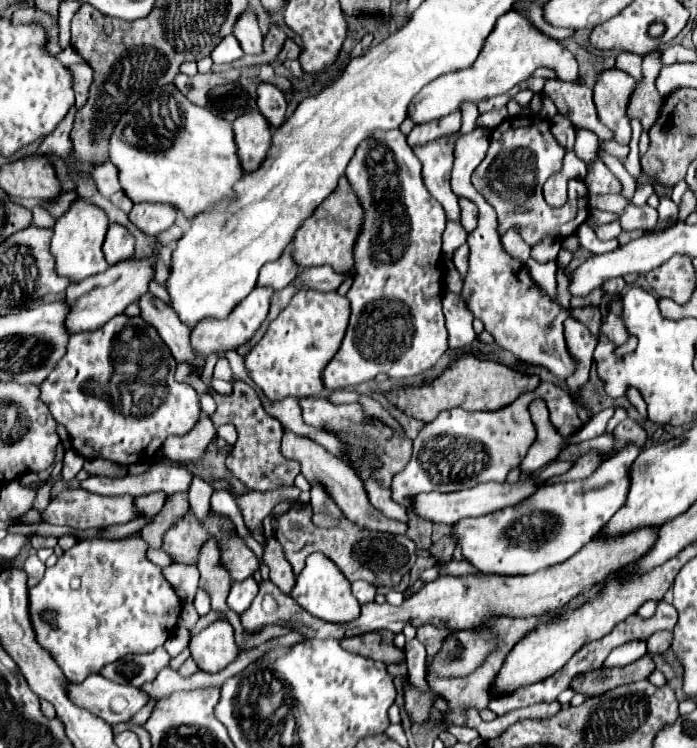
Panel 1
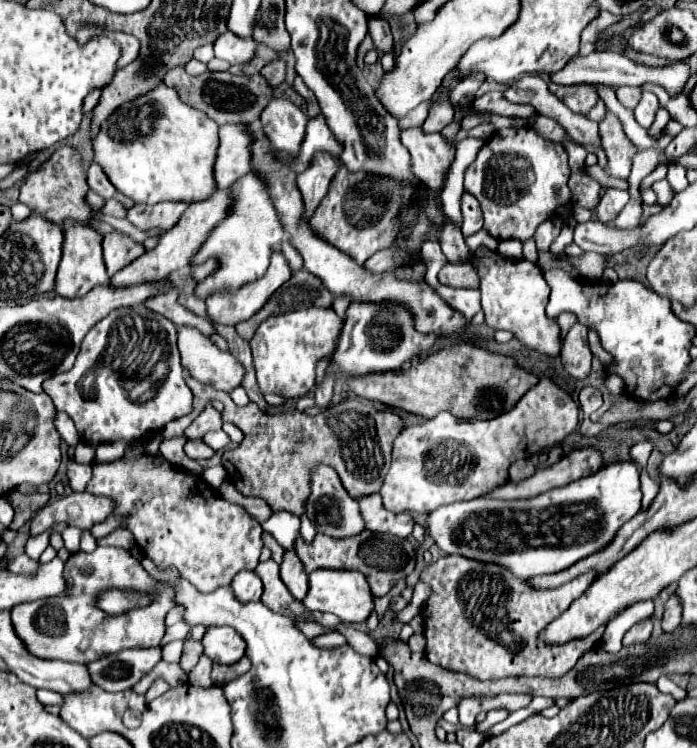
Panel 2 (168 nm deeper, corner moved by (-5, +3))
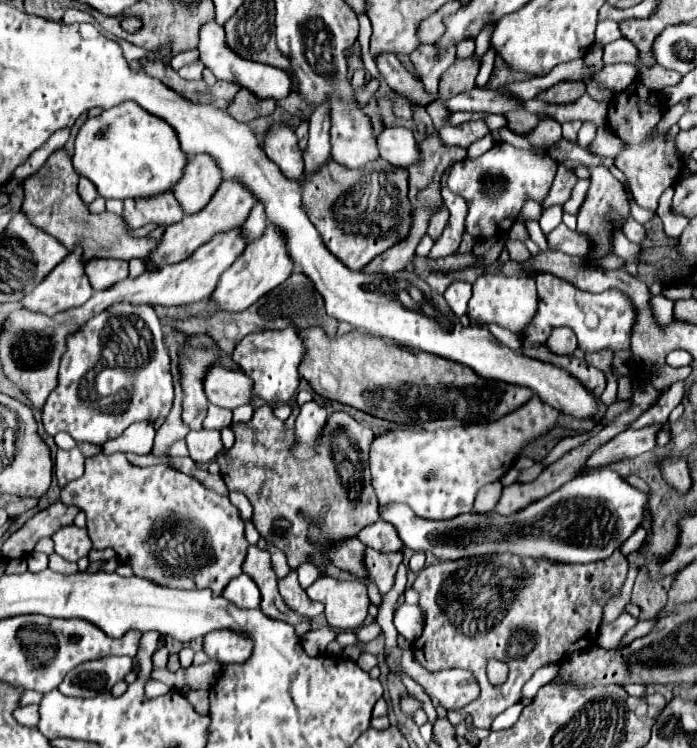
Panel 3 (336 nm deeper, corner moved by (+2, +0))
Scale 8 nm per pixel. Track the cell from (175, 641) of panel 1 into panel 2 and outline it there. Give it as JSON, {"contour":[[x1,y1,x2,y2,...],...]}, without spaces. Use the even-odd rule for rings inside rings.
{"contour":[[172,641,172,643,168,643,168,645,164,645,162,647,162,657,164,657,164,661,180,661,180,657,182,657,182,645,184,645,184,641]]}

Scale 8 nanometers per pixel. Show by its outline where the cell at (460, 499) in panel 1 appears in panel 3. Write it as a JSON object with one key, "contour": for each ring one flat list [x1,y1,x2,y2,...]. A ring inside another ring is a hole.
{"contour":[[651,424,641,430,627,430,615,436,611,442,607,442,603,448,599,448,595,454,589,456,587,468,599,468,607,466,625,458,635,458,639,454,645,454,655,448,655,440,659,430,663,430,665,424]]}

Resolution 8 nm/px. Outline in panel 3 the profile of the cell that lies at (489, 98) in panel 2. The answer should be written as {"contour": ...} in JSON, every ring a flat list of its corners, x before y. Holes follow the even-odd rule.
{"contour":[[469,122,469,124,463,124,459,128,443,126,439,130,439,138,445,146,463,146,463,148,467,148,471,142,483,138,487,132,489,130,487,130,485,122]]}

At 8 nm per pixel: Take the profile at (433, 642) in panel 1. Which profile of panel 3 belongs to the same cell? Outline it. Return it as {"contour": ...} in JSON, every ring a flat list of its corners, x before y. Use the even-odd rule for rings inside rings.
{"contour":[[615,550,607,560,595,564,565,564,551,562,547,558,521,558,517,554,487,554,471,556,459,560,437,562,419,572,413,588,421,594,419,606,425,612,423,634,411,644,415,660,429,672,445,668,465,668,471,670,479,684,479,700,469,704,469,712,459,712,461,718,471,716,475,728,491,728,497,714,521,700,523,684,533,676,535,670,565,660,569,654,587,650,595,646,603,606,609,596,613,596,627,576,627,558],[497,658,509,666,509,678,501,686,491,686,487,680,487,660]]}

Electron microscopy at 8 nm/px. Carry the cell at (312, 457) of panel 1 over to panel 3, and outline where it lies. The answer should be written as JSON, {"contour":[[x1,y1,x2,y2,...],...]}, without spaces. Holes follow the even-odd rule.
{"contour":[[381,520,377,524,363,528,363,532,359,532,357,538,365,546,379,552,399,552,403,548,403,542,399,540,395,528,391,528,391,524,383,524]]}

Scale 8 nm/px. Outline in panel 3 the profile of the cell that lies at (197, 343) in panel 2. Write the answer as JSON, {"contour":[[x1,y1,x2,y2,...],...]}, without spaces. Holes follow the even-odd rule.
{"contour":[[225,366,211,368,203,384,207,400,219,408,235,410,243,404,251,404,255,398,253,382,249,380,249,376,243,372,229,370]]}

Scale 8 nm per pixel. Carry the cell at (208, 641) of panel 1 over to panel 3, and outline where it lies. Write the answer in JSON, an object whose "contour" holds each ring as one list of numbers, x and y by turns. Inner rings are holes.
{"contour":[[215,630,205,636,203,650,221,664,241,664,251,656,253,640,233,630]]}

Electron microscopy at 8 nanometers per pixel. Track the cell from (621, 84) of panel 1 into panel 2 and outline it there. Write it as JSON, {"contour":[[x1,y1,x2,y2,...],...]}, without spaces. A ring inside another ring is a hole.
{"contour":[[610,109,606,111,604,119,600,121,600,133,602,133,602,143,608,155,608,167,604,171,612,177,628,179,632,157,636,155,636,147,626,137,620,119]]}

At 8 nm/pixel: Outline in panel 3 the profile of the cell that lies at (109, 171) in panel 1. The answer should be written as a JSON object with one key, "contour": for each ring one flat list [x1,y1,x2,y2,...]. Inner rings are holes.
{"contour":[[79,178,79,196,81,196,81,200,85,204,89,204,89,202,93,202,97,198,95,186,89,180,85,180,85,178]]}

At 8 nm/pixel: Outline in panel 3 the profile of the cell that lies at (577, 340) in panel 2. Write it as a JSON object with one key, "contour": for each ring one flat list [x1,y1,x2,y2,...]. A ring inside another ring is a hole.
{"contour":[[557,328,551,332,551,336,547,338,545,346,553,352,553,354,573,354,577,350,577,340,575,334,569,332,569,328]]}

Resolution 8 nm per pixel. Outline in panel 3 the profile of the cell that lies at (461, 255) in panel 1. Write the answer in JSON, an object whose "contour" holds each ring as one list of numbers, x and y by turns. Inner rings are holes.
{"contour":[[445,206,433,208,433,214,431,214,431,218,429,218,427,234,429,234,433,240,437,240,437,238,441,236,441,232,443,232,443,228,445,228,447,220,449,220,449,212,447,212,447,208,445,208]]}

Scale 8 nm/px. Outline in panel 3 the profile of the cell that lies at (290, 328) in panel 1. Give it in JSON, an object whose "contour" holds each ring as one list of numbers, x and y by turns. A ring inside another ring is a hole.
{"contour":[[283,328,271,332,255,332,245,336,241,344,237,344,231,358,235,364,255,382,255,394,261,396,267,404,285,404,295,396,299,386,297,366,303,360,303,342,297,336,297,328]]}

